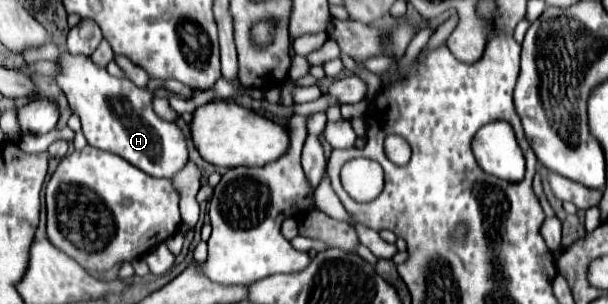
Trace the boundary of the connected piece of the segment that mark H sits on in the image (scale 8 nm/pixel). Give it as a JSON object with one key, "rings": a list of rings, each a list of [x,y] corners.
{"rings":[[[65,52],[57,64],[59,74],[55,80],[63,88],[72,111],[79,114],[83,134],[91,146],[113,152],[155,178],[173,178],[179,170],[185,168],[185,136],[173,122],[165,122],[153,112],[153,94],[149,90],[137,88],[127,78],[109,76],[107,70],[95,66],[89,56],[71,56]]]}

